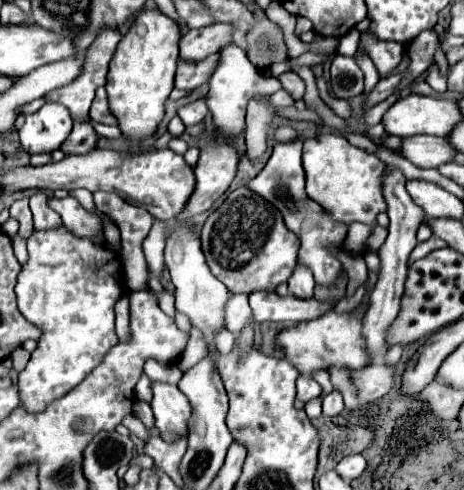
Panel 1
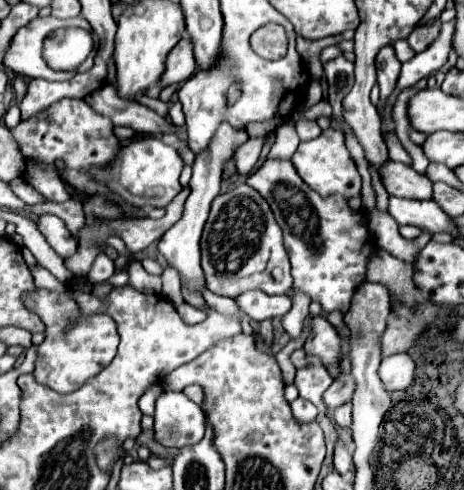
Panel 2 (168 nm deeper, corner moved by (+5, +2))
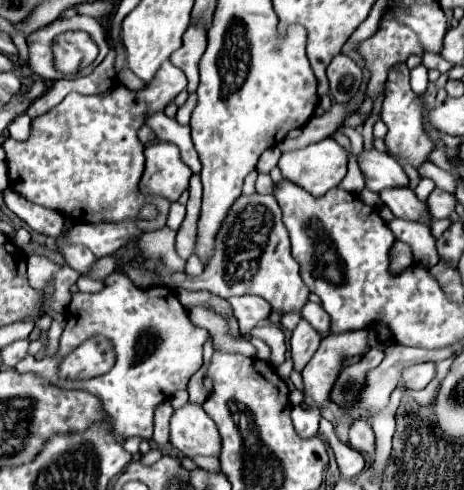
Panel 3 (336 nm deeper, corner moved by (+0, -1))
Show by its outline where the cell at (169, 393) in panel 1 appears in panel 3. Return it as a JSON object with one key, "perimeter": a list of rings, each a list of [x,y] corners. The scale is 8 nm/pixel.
{"perimeter":[[[193,402],[173,412],[169,442],[185,456],[217,456],[221,448],[215,422]]]}

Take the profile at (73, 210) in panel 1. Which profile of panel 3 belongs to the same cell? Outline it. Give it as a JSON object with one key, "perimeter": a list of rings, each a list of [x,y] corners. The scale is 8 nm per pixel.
{"perimeter":[[[5,188],[3,190],[3,200],[5,200],[5,206],[11,212],[15,212],[21,220],[25,220],[27,226],[33,228],[35,232],[41,232],[41,234],[47,234],[47,236],[53,236],[53,238],[61,234],[63,220],[61,220],[59,212],[25,200],[13,188]]]}

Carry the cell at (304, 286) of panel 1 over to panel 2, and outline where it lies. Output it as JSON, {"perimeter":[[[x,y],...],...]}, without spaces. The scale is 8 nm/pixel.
{"perimeter":[[[296,291],[292,297],[292,309],[282,317],[284,331],[290,335],[290,339],[298,339],[304,331],[304,319],[308,317],[308,305],[310,297],[302,291]]]}

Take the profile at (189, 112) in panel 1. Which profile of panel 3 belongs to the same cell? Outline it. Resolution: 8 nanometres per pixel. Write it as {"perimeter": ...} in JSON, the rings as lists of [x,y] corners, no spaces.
{"perimeter":[[[189,94],[189,98],[187,98],[187,102],[177,110],[177,116],[175,116],[175,120],[179,122],[179,124],[189,124],[189,118],[191,118],[191,112],[193,112],[193,108],[195,108],[195,94]]]}

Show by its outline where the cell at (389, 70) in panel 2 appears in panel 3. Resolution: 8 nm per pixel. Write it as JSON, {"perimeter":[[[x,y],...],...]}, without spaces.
{"perimeter":[[[403,62],[395,64],[389,70],[389,76],[385,82],[385,100],[383,100],[383,108],[381,108],[381,120],[389,128],[389,132],[385,136],[385,144],[387,144],[387,150],[391,156],[399,156],[399,160],[405,160],[415,168],[419,168],[423,162],[427,162],[427,154],[433,150],[433,142],[429,140],[429,136],[423,130],[421,100],[409,88],[409,68]]]}

